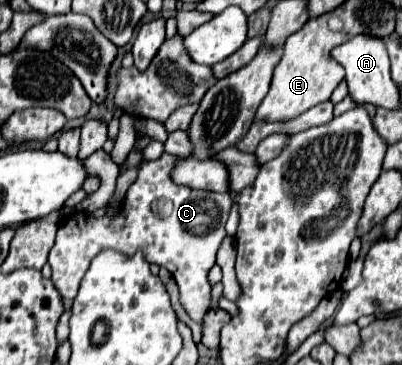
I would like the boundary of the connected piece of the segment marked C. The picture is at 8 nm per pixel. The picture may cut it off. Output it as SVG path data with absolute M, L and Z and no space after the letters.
M163 153L163 157L159 157L157 161L143 161L141 169L139 169L139 177L129 187L117 217L113 217L113 219L111 217L93 217L93 215L75 211L75 213L67 215L65 221L61 221L61 225L57 229L55 245L49 253L49 265L53 271L51 281L55 281L57 291L65 299L77 297L79 283L81 283L91 259L99 255L101 251L113 249L113 251L133 255L133 251L141 249L145 253L147 263L151 263L151 265L155 263L159 267L165 267L173 275L173 279L179 285L179 301L181 301L183 309L187 311L187 315L193 321L201 323L201 315L205 315L205 311L209 309L209 295L211 295L211 287L207 283L207 273L215 265L215 253L227 235L225 223L227 223L229 211L231 211L231 197L229 197L229 193L199 191L199 189L175 185L169 179L169 171L173 169L173 163L177 163L177 161L179 159L173 159L173 155L169 155L169 153Z

